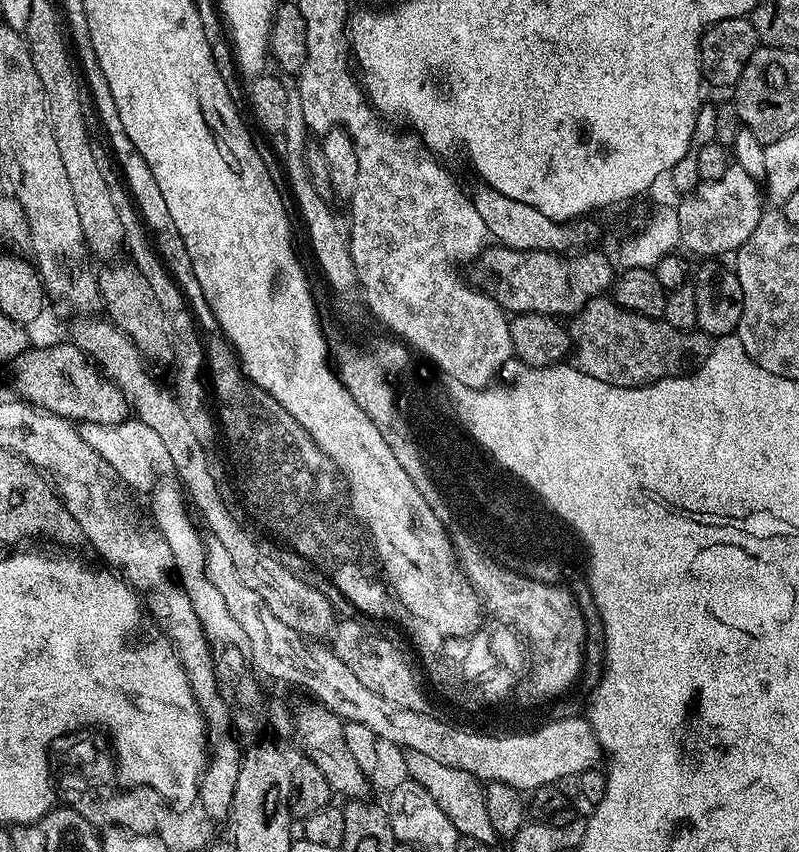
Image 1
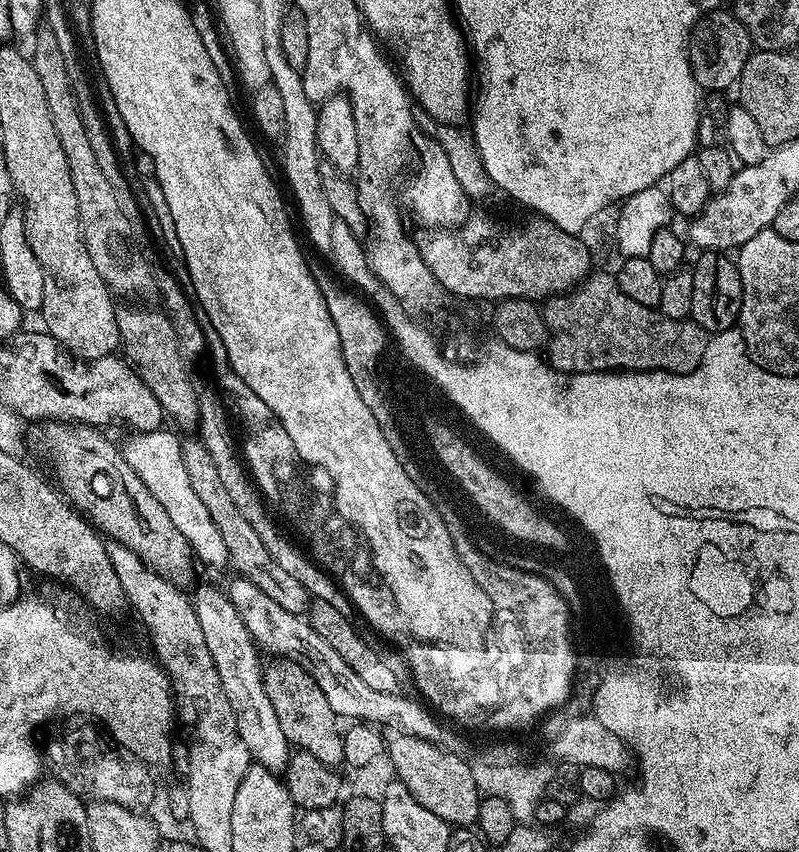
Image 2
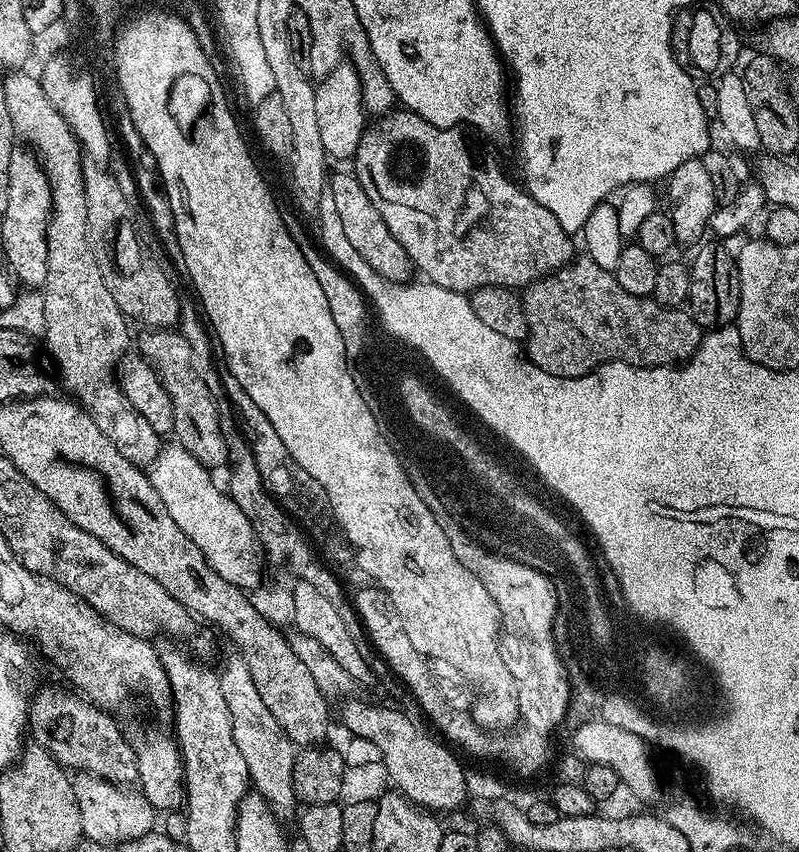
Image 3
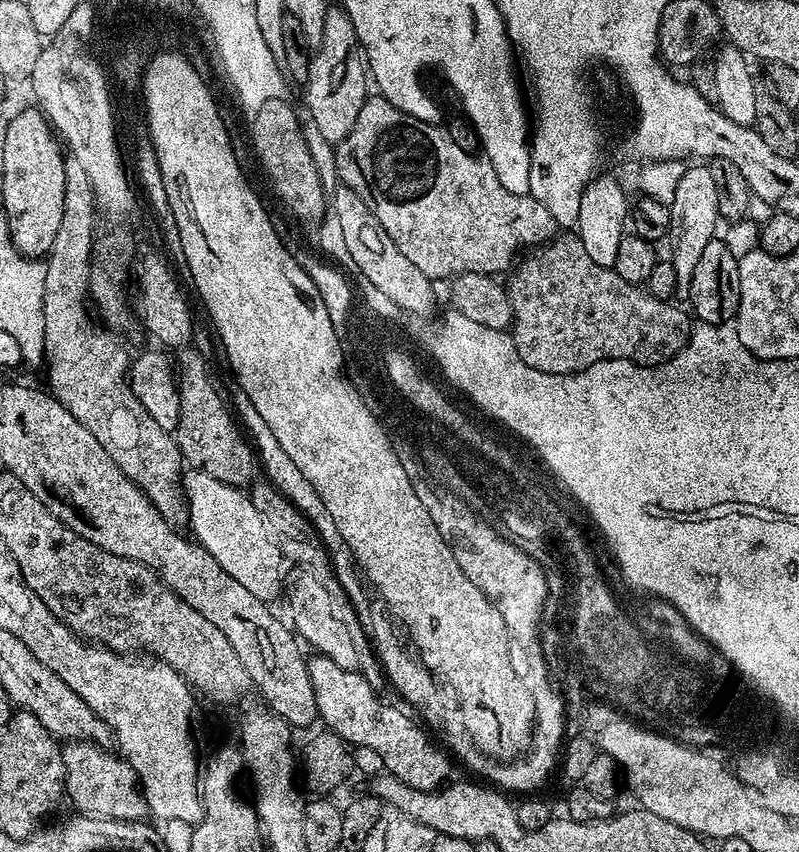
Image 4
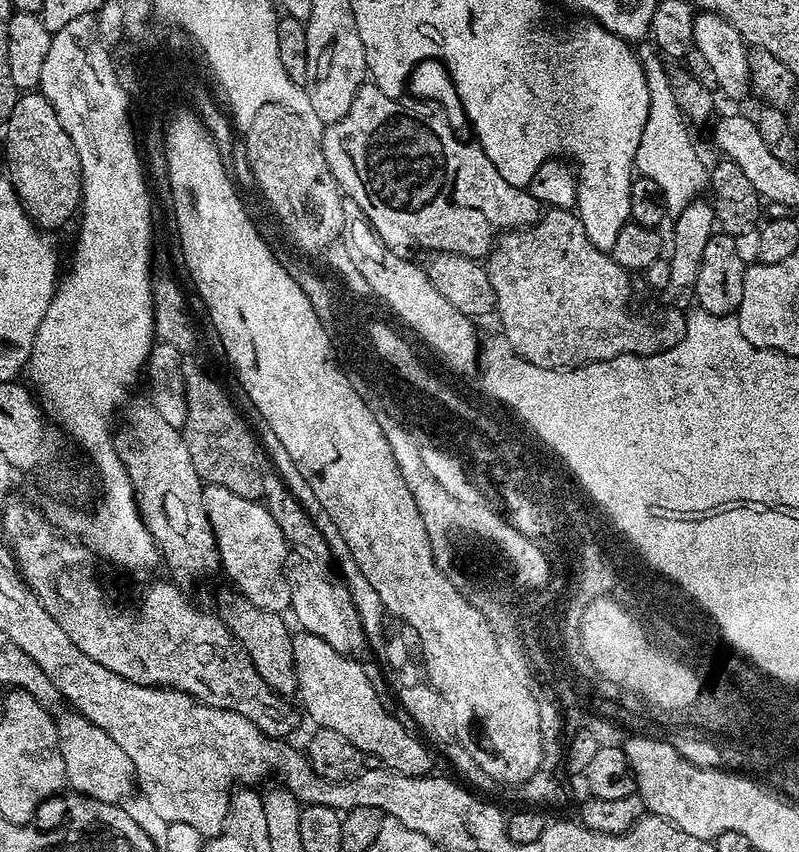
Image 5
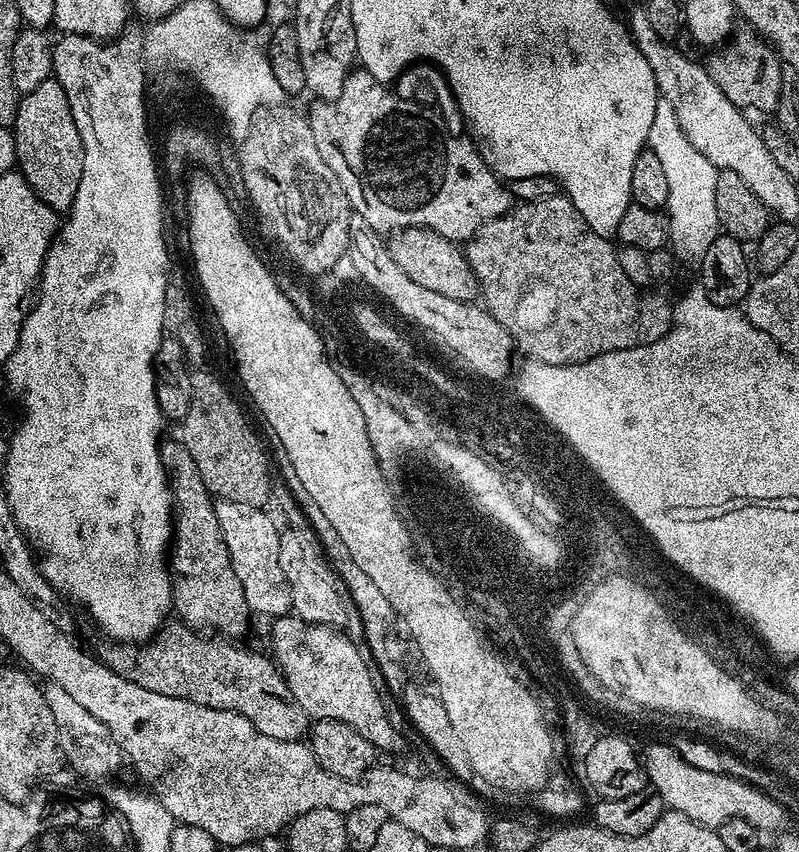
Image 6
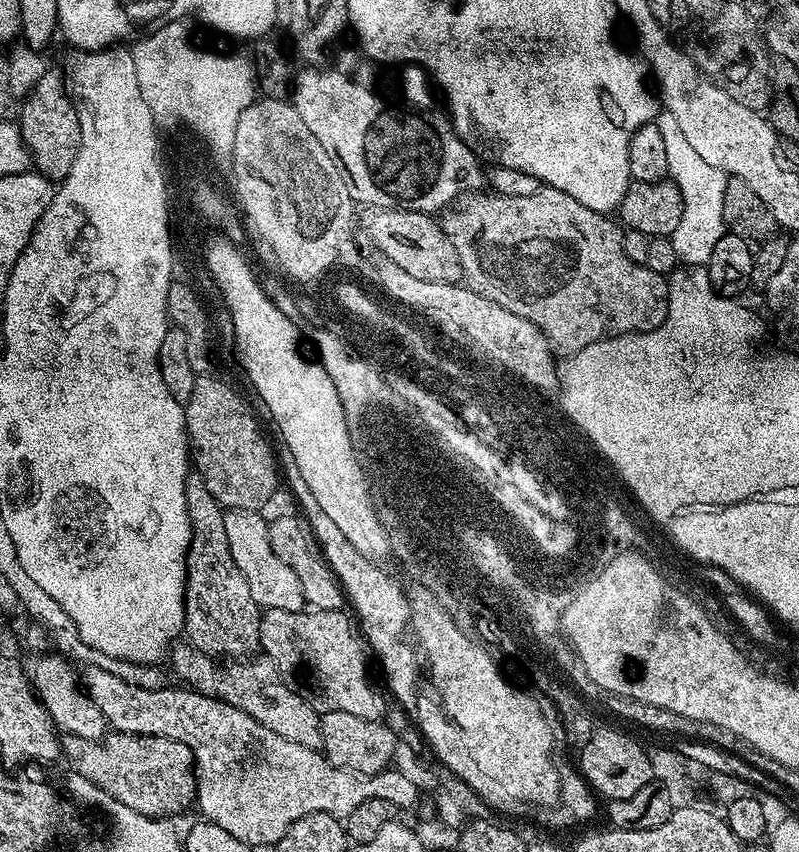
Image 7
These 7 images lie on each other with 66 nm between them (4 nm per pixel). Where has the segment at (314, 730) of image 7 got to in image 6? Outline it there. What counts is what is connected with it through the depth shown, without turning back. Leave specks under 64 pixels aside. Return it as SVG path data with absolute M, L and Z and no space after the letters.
M183 622L175 623L169 623L163 631L144 643L105 643L105 648L98 652L99 659L122 678L146 690L154 690L154 694L181 696L195 704L242 714L242 718L249 720L259 732L267 734L269 738L303 741L309 735L310 717L306 714L306 710L302 710L302 706L298 706L298 702L290 694L288 683L284 681L284 675L267 655L264 657L260 652L239 648L236 645L239 643L228 638L213 638L208 634L197 634Z

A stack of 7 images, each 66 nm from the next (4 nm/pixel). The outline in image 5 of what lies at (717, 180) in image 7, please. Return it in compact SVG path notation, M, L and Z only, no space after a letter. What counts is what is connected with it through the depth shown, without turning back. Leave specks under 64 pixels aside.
M641 45L638 55L644 65L644 77L650 90L650 110L647 112L646 126L643 127L642 141L635 156L635 169L639 175L650 177L657 182L664 199L665 211L677 216L695 201L697 194L708 182L708 168L703 164L692 144L683 112L677 106L676 95L672 90L672 80L666 74L665 61L661 53L651 45Z

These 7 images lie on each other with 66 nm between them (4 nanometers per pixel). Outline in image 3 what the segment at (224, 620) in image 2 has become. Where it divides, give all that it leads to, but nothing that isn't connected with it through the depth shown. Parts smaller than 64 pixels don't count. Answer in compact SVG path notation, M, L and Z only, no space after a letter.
M233 654L225 662L224 668L219 669L219 673L222 694L226 694L226 706L230 706L230 722L234 726L234 742L238 742L238 751L242 753L242 758L246 758L251 787L255 791L261 792L277 810L297 807L298 801L294 790L294 762L298 751L297 745L293 744L292 739L284 733L282 726L278 724L278 718L274 718L274 714L270 714L270 709L262 703L262 697L258 695L258 689L254 687L254 678L250 676L250 666L246 664L243 657Z

